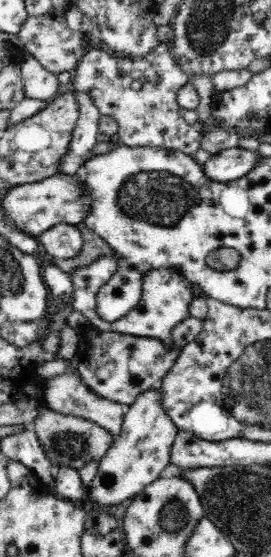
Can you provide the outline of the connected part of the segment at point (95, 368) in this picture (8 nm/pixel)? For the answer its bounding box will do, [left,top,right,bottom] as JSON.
[73,317,203,408]

